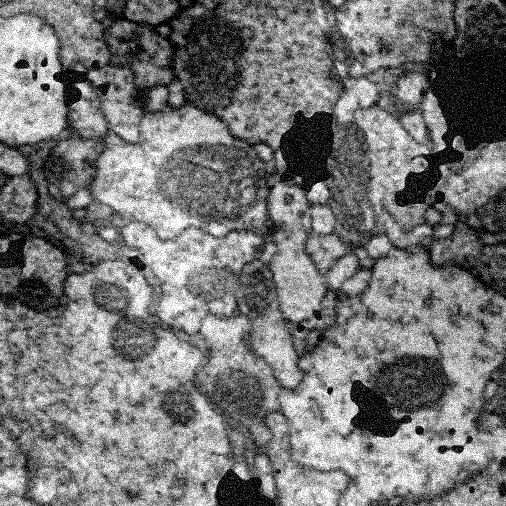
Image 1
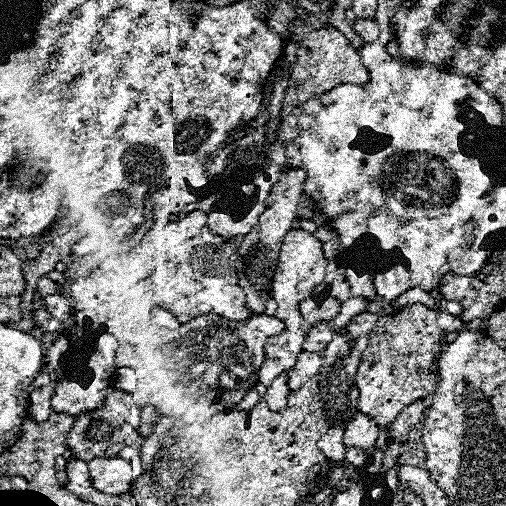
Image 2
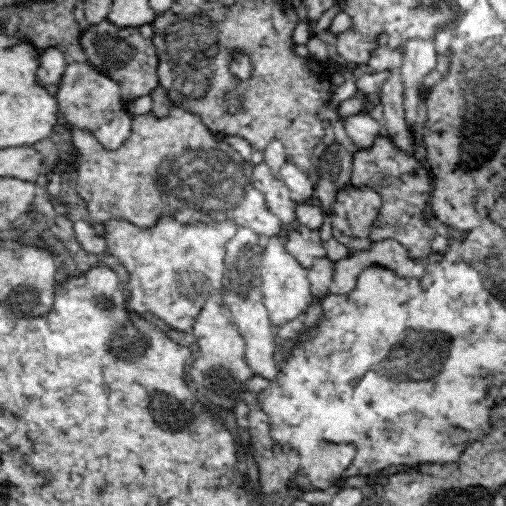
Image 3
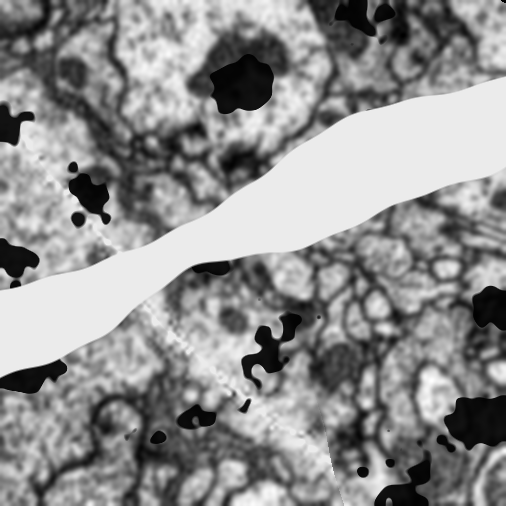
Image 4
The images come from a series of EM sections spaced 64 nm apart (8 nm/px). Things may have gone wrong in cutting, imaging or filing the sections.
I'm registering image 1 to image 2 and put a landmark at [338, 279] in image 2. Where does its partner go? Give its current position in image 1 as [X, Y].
[339, 277]

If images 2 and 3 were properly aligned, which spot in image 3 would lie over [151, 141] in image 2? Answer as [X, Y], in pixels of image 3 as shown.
[128, 364]

